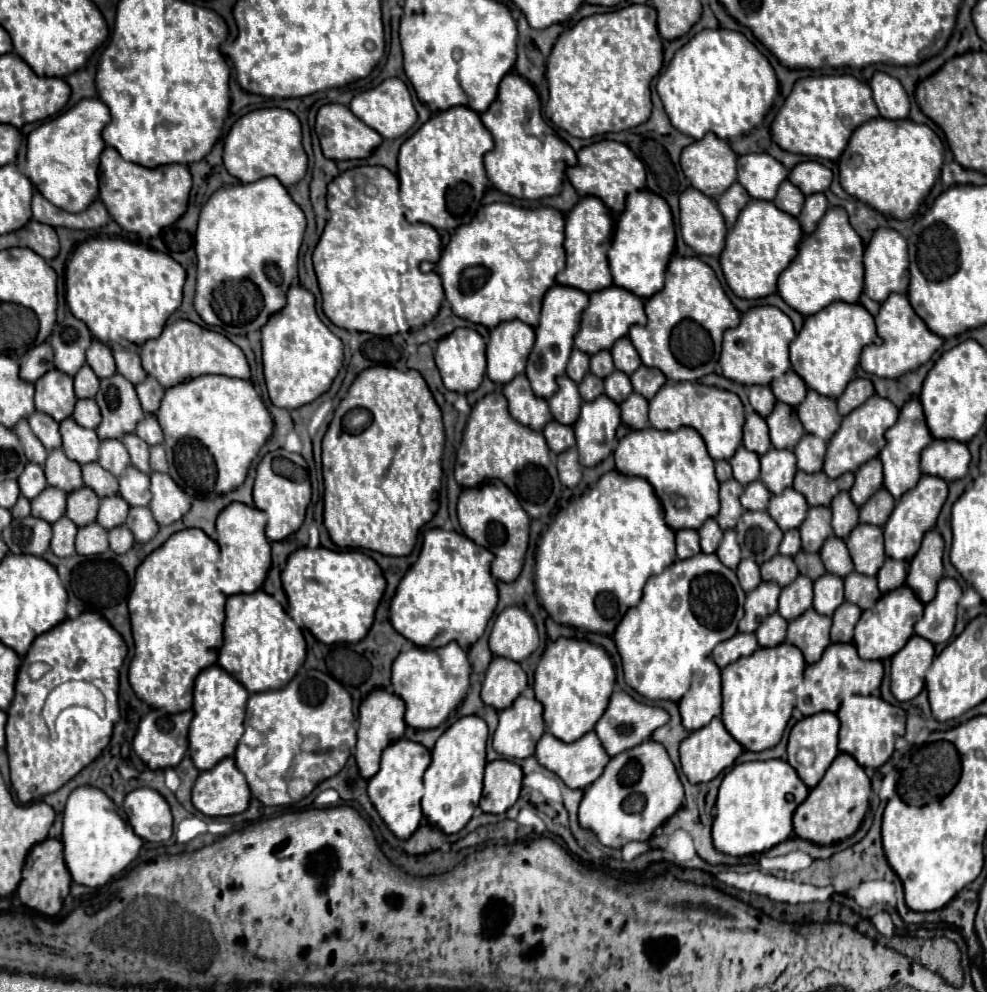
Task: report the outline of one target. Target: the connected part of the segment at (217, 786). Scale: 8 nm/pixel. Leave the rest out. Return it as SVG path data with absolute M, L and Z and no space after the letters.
M233 757L219 761L213 769L199 773L195 781L193 807L207 817L229 817L243 813L251 793L243 773L235 767Z

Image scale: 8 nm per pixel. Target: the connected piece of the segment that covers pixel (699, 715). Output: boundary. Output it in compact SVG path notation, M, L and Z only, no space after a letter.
M705 659L695 671L689 691L679 701L679 711L687 731L697 731L721 715L721 675L713 659Z

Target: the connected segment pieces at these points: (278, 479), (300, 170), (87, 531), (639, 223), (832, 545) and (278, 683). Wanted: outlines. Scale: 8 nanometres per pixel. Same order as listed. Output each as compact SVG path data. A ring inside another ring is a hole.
M267 453L261 463L257 465L257 477L255 477L255 487L253 487L253 501L255 501L255 507L265 511L267 513L267 539L269 541L283 541L287 535L295 533L301 525L303 525L303 519L305 519L305 509L311 501L311 483L305 479L301 483L295 483L295 481L289 481L277 473L273 473L271 469L271 461L273 461L273 455Z
M257 109L241 117L225 139L225 169L241 183L277 177L285 187L299 183L307 171L307 155L301 147L301 123L287 109Z
M97 523L79 527L77 537L75 537L75 551L79 555L99 555L109 549L109 533L101 529Z
M643 189L627 197L625 211L619 215L613 243L609 247L609 269L613 285L637 293L641 299L649 299L663 289L663 277L667 263L675 249L675 229L671 209L659 195Z
M829 537L821 547L819 555L823 559L827 573L833 573L837 577L847 577L853 571L853 561L849 557L847 545L839 537Z
M265 591L227 597L223 623L223 649L219 665L249 693L285 687L305 661L305 639L285 609Z

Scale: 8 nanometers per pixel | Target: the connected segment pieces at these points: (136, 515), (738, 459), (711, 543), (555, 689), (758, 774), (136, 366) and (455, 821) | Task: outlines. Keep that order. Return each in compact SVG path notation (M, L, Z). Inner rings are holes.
M131 507L125 525L133 533L137 543L147 543L159 531L159 525L155 523L149 507Z
M743 445L737 449L737 453L729 459L731 467L733 467L733 477L737 481L741 481L741 485L749 485L751 481L757 481L757 473L759 473L759 465L757 465L757 453L747 451Z
M707 519L697 533L701 537L701 551L703 553L715 553L717 545L721 543L721 537L723 537L723 531L715 523L715 519Z
M557 639L547 645L533 681L537 701L543 705L545 727L563 743L573 743L585 733L593 731L593 725L605 713L611 691L615 685L615 671L605 649L577 639Z
M783 759L735 765L719 787L717 815L713 821L713 847L731 857L759 855L783 843L793 833L793 813L809 795L809 787Z
M117 349L117 351L113 351L113 357L117 363L117 373L121 373L125 379L133 381L133 385L141 383L147 377L137 353L127 351L127 349Z
M461 717L453 723L435 743L431 751L431 765L425 771L425 795L421 799L423 817L431 827L437 827L445 835L459 833L473 811L479 805L483 789L483 769L485 769L485 745L487 745L487 723L477 717Z

